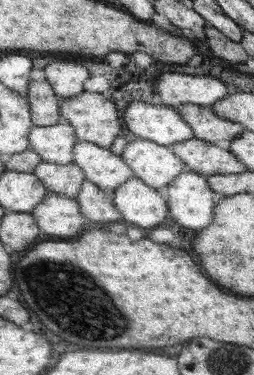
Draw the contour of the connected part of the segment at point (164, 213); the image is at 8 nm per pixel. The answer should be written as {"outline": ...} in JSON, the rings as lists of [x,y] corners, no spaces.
{"outline":[[[132,177],[113,190],[112,201],[120,212],[122,223],[152,229],[163,223],[170,213],[163,191],[148,187],[141,179]]]}

